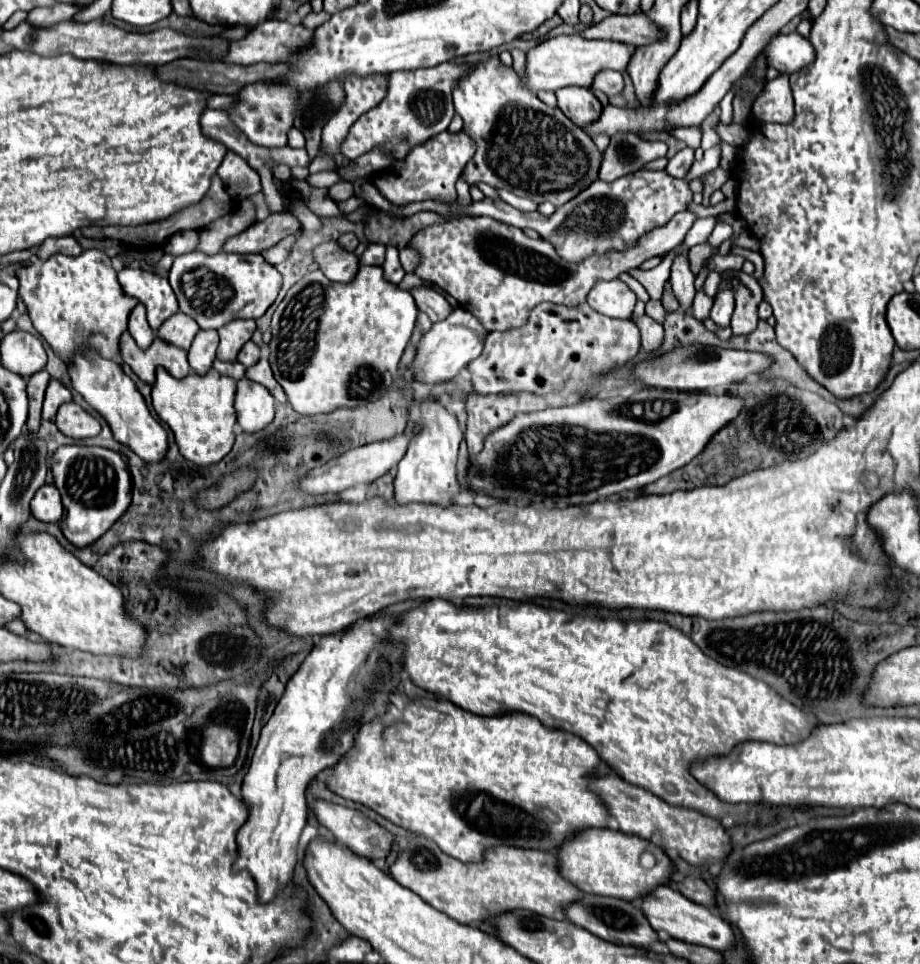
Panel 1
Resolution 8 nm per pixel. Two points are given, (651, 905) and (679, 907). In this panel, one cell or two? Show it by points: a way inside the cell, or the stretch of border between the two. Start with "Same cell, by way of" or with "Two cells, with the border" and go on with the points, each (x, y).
Same cell, by way of (665, 907)

